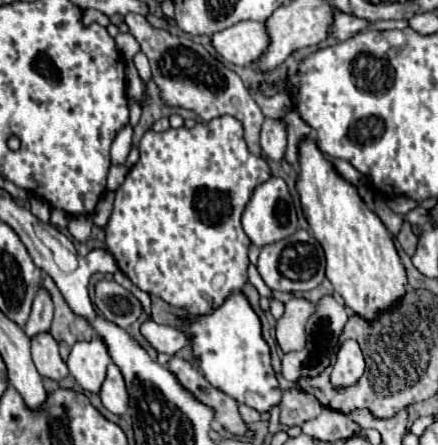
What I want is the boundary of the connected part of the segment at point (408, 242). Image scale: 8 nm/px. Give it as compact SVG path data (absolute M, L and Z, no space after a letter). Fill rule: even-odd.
M403 221L401 231L399 231L399 235L397 235L397 241L401 243L401 247L403 247L403 251L405 251L407 255L413 255L413 253L415 253L415 247L417 247L417 235L413 235L409 221Z

